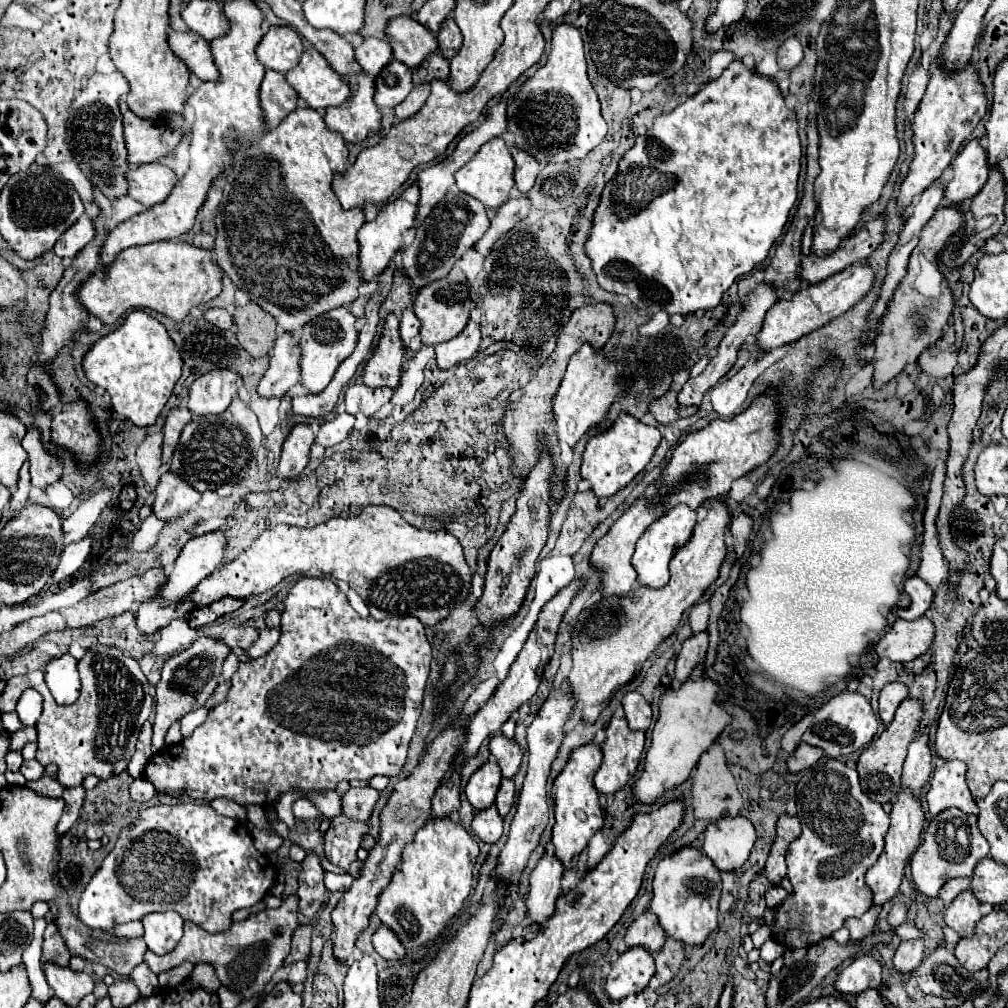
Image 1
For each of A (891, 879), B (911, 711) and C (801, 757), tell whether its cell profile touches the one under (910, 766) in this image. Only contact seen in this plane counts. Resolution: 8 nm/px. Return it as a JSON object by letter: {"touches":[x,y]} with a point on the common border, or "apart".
{"A":{"touches":[910,791]},"B":{"touches":[905,759]},"C":"apart"}

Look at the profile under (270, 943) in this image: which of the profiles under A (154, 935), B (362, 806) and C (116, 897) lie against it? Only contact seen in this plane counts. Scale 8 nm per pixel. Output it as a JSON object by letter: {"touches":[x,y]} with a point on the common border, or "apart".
{"A":{"touches":[174,947]},"B":"apart","C":{"touches":[205,929]}}

